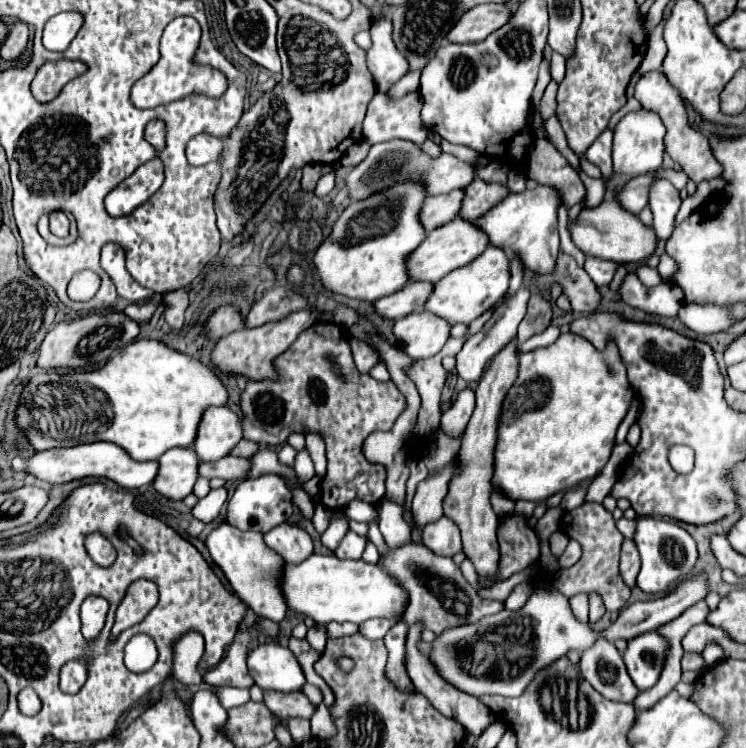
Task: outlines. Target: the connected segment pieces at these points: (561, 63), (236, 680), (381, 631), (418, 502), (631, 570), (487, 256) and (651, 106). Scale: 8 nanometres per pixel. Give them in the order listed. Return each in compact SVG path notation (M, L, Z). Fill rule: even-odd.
M553 52L550 67L551 78L559 84L564 78L565 72L566 72L565 58L560 54Z
M240 631L228 649L228 655L224 661L220 661L214 669L208 669L202 677L206 685L214 687L242 687L250 689L254 685L248 669L246 669L246 645L248 645L248 633Z
M370 619L360 625L360 633L364 633L368 639L382 639L394 623L396 619Z
M444 469L438 475L428 475L418 485L418 491L412 501L412 515L416 517L416 525L420 525L420 529L442 517L442 499L448 493L450 475L452 471Z
M626 539L620 555L620 575L628 587L636 587L638 571L640 571L640 555L636 543L632 539Z
M490 245L480 257L476 257L472 263L448 273L442 277L430 299L426 301L426 309L436 313L438 317L444 317L448 323L470 323L484 315L488 309L492 309L502 297L508 293L508 281L510 281L510 261L504 249L496 249Z
M648 71L640 77L640 81L636 83L636 91L634 91L634 97L642 103L644 109L648 111L654 111L660 115L664 127L666 127L666 137L664 137L664 147L666 147L666 153L676 161L680 163L682 171L692 179L692 181L704 181L704 179L714 179L714 177L720 177L722 173L722 167L720 163L714 159L712 151L710 151L710 143L708 139L690 123L688 119L688 111L686 111L686 103L684 99L680 97L680 91L674 89L670 85L670 81L666 79L666 75L662 71Z

